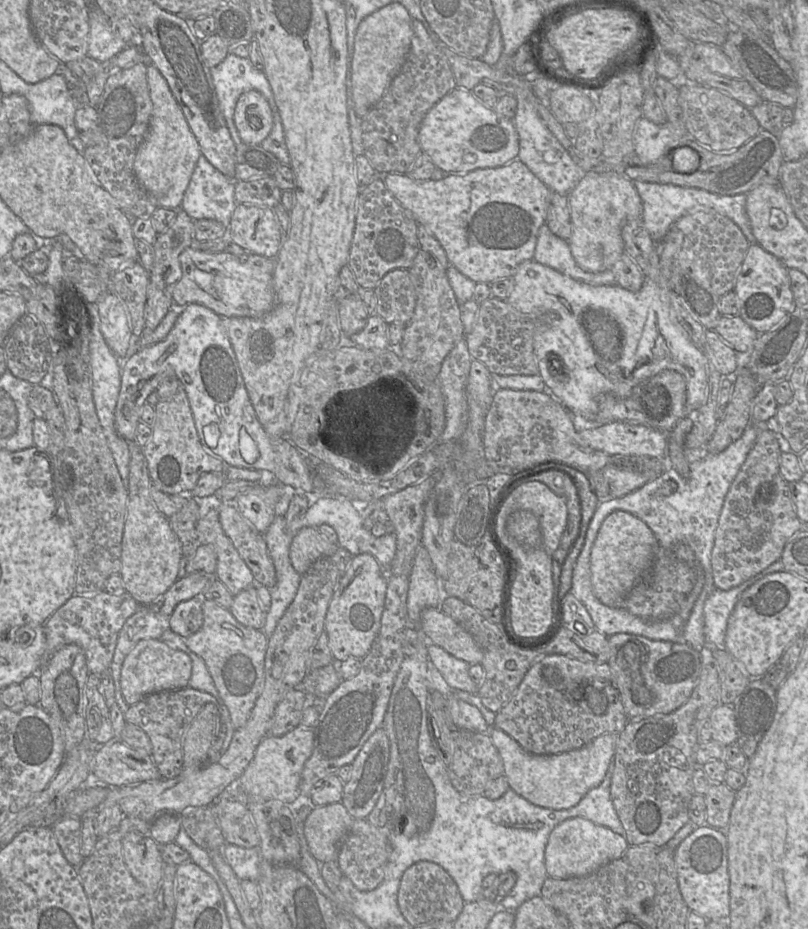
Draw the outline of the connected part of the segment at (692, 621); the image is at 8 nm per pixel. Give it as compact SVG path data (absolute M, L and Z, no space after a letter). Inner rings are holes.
M705 573L704 587L683 629L683 636L686 644L695 650L701 650L706 646L704 635L704 604L714 589L715 586L712 573Z

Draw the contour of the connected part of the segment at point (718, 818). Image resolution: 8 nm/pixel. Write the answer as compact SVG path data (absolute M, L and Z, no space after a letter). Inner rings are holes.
M725 782L713 783L705 794L706 824L718 830L726 830L736 799L736 791Z

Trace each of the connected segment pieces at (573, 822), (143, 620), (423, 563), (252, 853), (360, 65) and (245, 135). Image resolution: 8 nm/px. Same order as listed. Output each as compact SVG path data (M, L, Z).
M582 817L567 819L550 833L545 848L545 867L549 877L567 879L587 876L608 862L620 858L629 844L625 837Z
M140 605L121 628L111 663L113 681L120 683L121 669L125 657L143 639L160 640L167 627L167 619L154 613L148 605Z
M420 546L414 557L409 577L407 613L410 624L418 627L421 612L428 607L439 608L446 597L432 560L425 547Z
M225 843L223 855L238 880L258 881L259 866L262 860L260 847L243 848Z
M392 2L362 20L355 36L352 96L356 114L364 118L383 97L401 70L410 50L412 18L399 2Z
M256 90L242 93L236 103L233 120L243 143L259 145L273 128L268 101Z

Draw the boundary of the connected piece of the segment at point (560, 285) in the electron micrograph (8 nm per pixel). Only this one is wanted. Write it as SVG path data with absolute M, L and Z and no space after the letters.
M530 259L521 263L514 276L514 285L507 302L517 311L540 320L534 333L534 354L538 374L546 390L571 413L576 431L592 422L598 402L603 395L628 397L639 383L664 370L680 373L686 383L686 416L705 404L708 395L707 359L690 341L686 331L676 322L668 292L646 279L637 292L631 292L618 284L593 286L575 280L557 270Z

